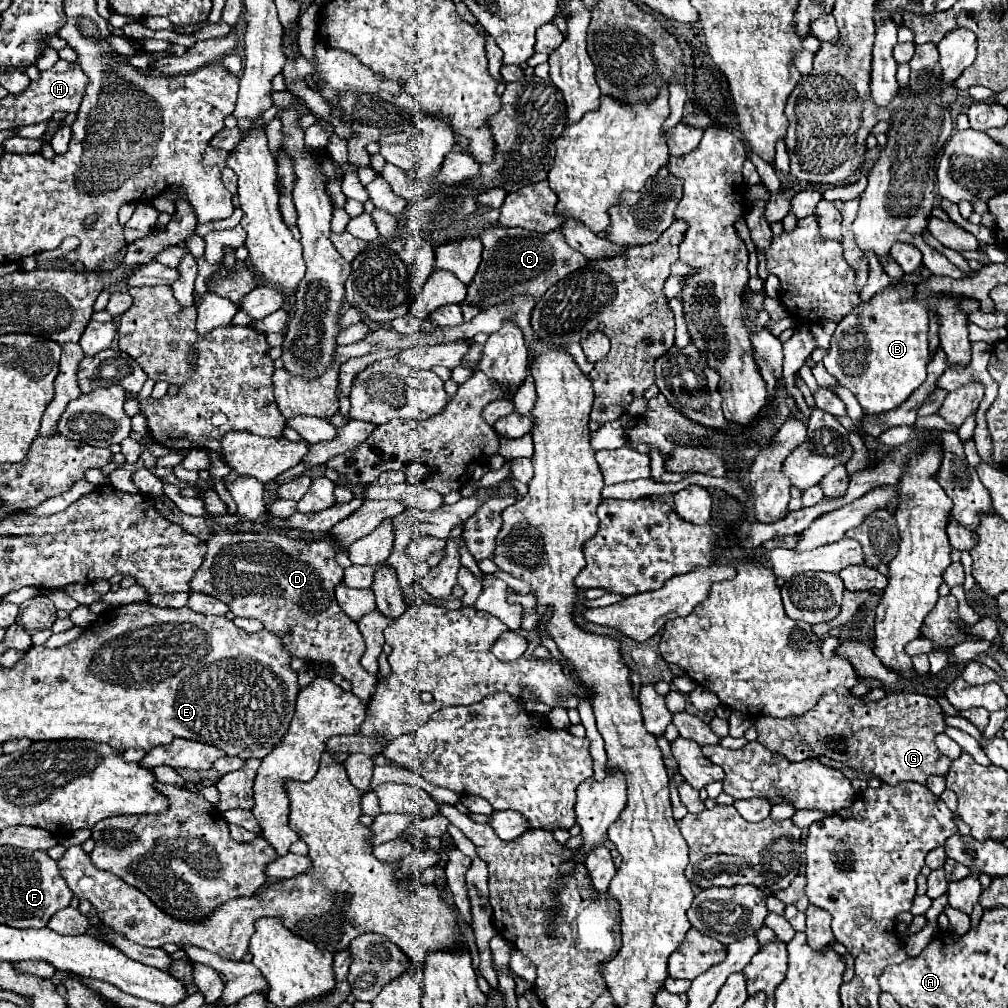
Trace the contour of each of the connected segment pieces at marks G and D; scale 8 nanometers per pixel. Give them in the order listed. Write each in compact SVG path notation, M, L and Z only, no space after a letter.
M836 687L834 691L826 691L826 695L818 699L818 707L802 715L802 719L774 719L762 715L754 725L758 729L758 743L786 755L788 761L828 757L854 771L874 775L886 785L908 781L926 785L930 775L946 775L952 763L934 743L934 737L946 729L942 709L932 697L922 693L900 691L880 701L864 701L854 697L848 687Z
M202 489L200 499L204 501L208 511L208 517L204 519L214 529L214 535L206 543L208 551L204 555L204 563L194 573L194 579L190 579L190 591L218 597L230 607L230 611L236 617L258 619L264 625L264 629L282 635L286 649L292 653L292 657L304 657L310 663L332 665L338 675L352 683L352 693L358 695L358 699L362 699L364 703L368 703L376 691L376 675L368 673L360 665L360 657L364 653L364 639L358 631L358 625L352 619L348 619L348 615L338 607L334 597L334 587L344 579L344 569L334 561L334 545L324 541L294 541L270 533L232 533L214 521L216 515L226 513L226 505L222 505L218 493L214 489Z

